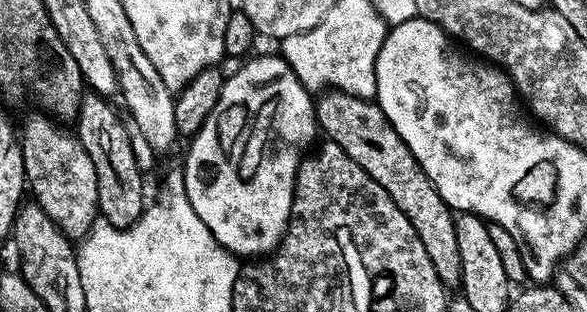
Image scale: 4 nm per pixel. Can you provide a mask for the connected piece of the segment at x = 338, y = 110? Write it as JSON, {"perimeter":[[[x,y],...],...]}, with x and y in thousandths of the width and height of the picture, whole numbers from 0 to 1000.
{"perimeter":[[[559,285],[537,317],[537,391],[545,423],[557,420],[555,442],[562,455],[581,465],[581,478],[670,631],[676,670],[700,702],[710,760],[717,760],[717,785],[724,785],[724,811],[731,811],[748,897],[763,926],[780,923],[789,878],[785,811],[779,804],[777,692],[704,503],[697,465],[683,452],[644,327]]]}

